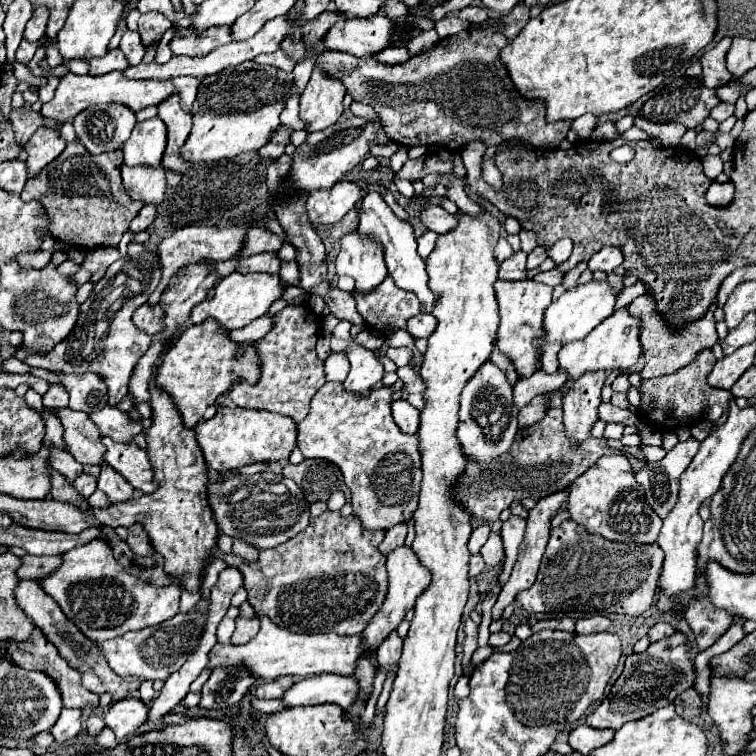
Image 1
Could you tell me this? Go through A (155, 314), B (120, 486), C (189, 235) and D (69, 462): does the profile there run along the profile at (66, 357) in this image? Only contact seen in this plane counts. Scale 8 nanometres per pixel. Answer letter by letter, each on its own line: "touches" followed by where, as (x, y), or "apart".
A: touches (134, 323)
B: apart
C: touches (161, 276)
D: apart

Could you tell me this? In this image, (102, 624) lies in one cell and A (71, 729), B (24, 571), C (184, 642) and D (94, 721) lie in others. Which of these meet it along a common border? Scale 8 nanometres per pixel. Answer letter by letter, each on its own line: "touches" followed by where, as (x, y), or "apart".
A: apart
B: touches (52, 570)
C: touches (138, 629)
D: apart

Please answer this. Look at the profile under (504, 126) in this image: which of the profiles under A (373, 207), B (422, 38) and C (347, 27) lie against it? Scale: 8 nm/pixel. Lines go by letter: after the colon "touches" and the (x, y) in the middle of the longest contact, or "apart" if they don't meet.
A: apart
B: touches (426, 50)
C: touches (349, 53)

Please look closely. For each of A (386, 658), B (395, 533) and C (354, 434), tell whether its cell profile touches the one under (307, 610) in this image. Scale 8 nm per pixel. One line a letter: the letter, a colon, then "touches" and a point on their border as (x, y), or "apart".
A: apart
B: touches (378, 547)
C: touches (362, 527)

